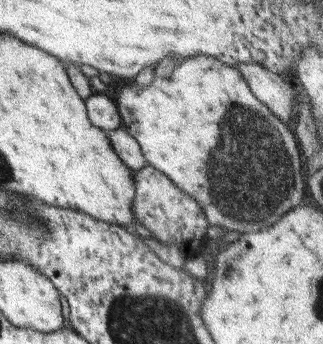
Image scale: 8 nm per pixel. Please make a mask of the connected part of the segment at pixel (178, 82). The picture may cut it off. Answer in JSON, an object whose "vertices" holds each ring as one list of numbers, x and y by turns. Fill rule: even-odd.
{"vertices":[[193,56,188,59,180,59,174,67,174,72,169,78,154,76,152,83,146,87,140,87,134,82,133,86,127,84,120,89,116,96,121,128,126,130,140,144,142,153,148,164,166,175,183,193,191,195,202,208,209,225,218,225,227,231,236,231,238,235,252,233,280,221,285,213,300,205,306,192,306,184,302,178,302,163,298,152,297,137,283,121,280,121,251,91,247,81,242,77,238,69,218,61,210,56]]}

